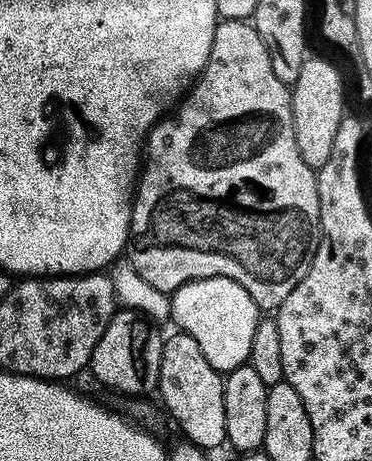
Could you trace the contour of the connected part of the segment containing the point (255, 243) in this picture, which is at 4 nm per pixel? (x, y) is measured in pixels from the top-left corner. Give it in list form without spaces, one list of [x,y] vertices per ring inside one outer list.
[[[218,20],[215,27],[215,35],[211,43],[211,55],[207,59],[205,68],[201,70],[199,76],[194,80],[191,88],[184,94],[183,100],[168,115],[161,118],[154,125],[147,138],[147,144],[143,149],[143,168],[139,173],[139,180],[135,186],[135,196],[133,198],[133,214],[131,215],[131,223],[129,224],[129,243],[127,246],[127,260],[131,263],[131,267],[135,267],[135,271],[139,271],[139,275],[143,275],[146,283],[151,283],[151,287],[157,288],[172,295],[179,287],[183,287],[192,281],[199,279],[211,279],[212,277],[226,277],[235,283],[239,283],[239,287],[243,287],[243,291],[247,291],[247,295],[251,295],[251,299],[257,304],[258,310],[275,311],[283,303],[283,299],[287,299],[287,295],[291,295],[291,291],[295,291],[295,287],[299,287],[299,279],[303,279],[303,275],[307,275],[307,271],[311,267],[311,259],[315,259],[315,251],[317,244],[321,242],[321,204],[319,203],[319,191],[317,190],[317,174],[311,167],[307,167],[307,163],[303,163],[303,159],[299,155],[299,143],[295,139],[295,127],[293,126],[293,94],[290,86],[283,83],[283,79],[279,79],[275,75],[275,71],[271,68],[271,55],[267,55],[267,47],[263,47],[263,39],[259,39],[259,31],[249,21],[226,21]]]

